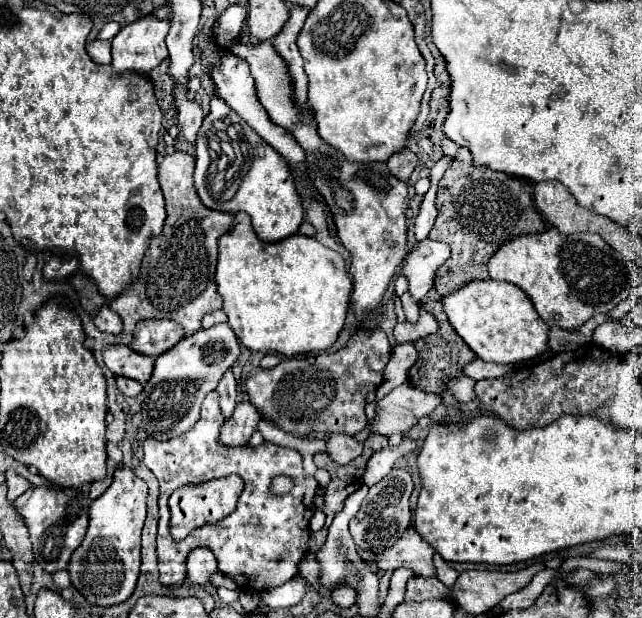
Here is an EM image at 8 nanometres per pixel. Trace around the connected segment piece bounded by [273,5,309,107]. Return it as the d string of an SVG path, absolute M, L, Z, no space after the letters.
M291 5L291 13L285 27L273 39L273 45L289 65L289 73L295 85L295 101L299 107L307 107L307 75L303 71L303 57L297 47L297 37L307 15L309 15L307 9L295 9L295 5Z

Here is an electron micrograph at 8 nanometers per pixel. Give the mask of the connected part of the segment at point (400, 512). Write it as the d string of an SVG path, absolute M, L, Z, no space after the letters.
M393 467L389 475L383 477L377 485L373 485L367 497L363 499L359 513L351 519L349 525L355 545L359 545L363 551L383 551L385 547L395 545L395 541L411 525L411 507L409 507L411 491L413 491L411 475L405 469L397 469L397 467Z

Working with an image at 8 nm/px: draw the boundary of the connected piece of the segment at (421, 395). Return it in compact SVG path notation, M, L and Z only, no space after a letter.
M403 383L375 403L371 433L383 437L399 433L401 437L409 437L409 431L417 425L417 421L431 415L439 403L439 395L425 393L415 389L411 383Z

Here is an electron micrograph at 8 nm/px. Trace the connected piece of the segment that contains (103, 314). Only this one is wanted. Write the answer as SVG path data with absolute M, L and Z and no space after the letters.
M107 305L97 313L97 317L95 317L95 327L99 329L99 331L105 331L105 333L113 333L113 335L119 335L121 333L121 319L119 319L119 315L117 313L113 313Z

